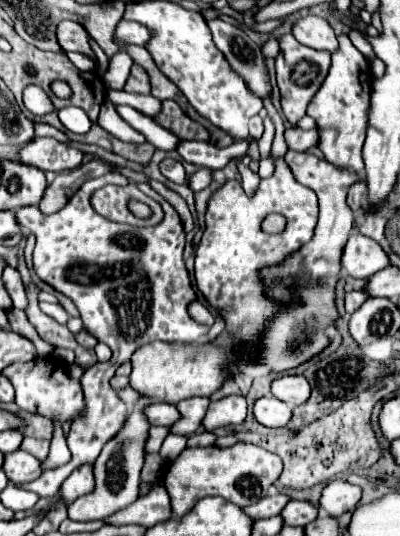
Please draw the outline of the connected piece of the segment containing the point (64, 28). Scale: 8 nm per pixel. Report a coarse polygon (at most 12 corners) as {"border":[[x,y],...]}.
{"border":[[64,20],[56,36],[64,52],[86,54],[98,68],[90,34],[82,24]]}

